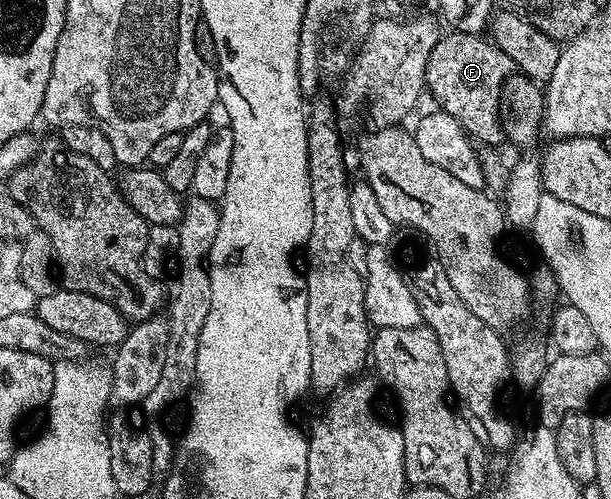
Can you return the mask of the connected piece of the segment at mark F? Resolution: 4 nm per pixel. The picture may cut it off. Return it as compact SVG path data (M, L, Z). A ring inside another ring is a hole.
M454 30L440 35L437 46L429 54L429 62L425 66L425 88L436 100L438 107L447 112L465 129L467 135L474 138L480 145L504 143L503 117L501 105L503 102L503 84L512 75L513 65L510 58L495 47L490 39L474 32L463 33Z

